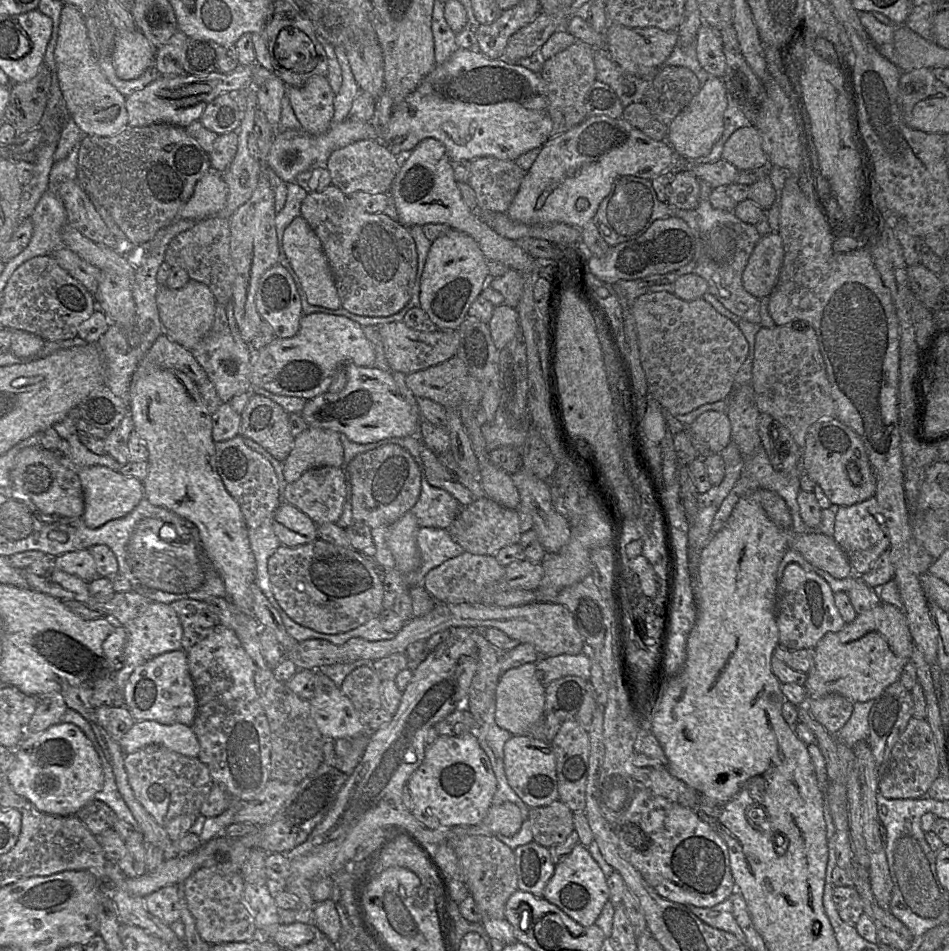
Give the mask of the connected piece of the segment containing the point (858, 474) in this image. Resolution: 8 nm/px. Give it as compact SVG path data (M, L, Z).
M837 417L822 419L809 427L805 436L804 447L801 450L800 468L802 474L807 474L810 479L821 487L833 505L847 506L859 503L874 496L876 491L876 479L861 438Z

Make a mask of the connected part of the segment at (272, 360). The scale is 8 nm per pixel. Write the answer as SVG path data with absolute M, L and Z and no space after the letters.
M314 312L302 315L296 335L274 338L254 352L249 381L252 386L273 394L299 397L306 401L326 392L340 367L348 363L371 367L374 361L374 348L361 325L345 316Z

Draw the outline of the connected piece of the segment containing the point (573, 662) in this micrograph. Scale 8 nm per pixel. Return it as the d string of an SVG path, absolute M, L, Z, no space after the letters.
M584 646L584 651L577 655L561 654L557 656L540 656L535 662L536 670L543 672L543 679L541 684L546 687L552 681L564 676L578 676L582 679L588 680L591 674L591 660L589 658L589 650Z

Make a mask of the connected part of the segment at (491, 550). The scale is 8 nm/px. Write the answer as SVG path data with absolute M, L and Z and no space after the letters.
M483 496L462 506L447 531L464 551L476 555L494 555L500 548L518 543L521 536L519 523L516 509L505 508Z

